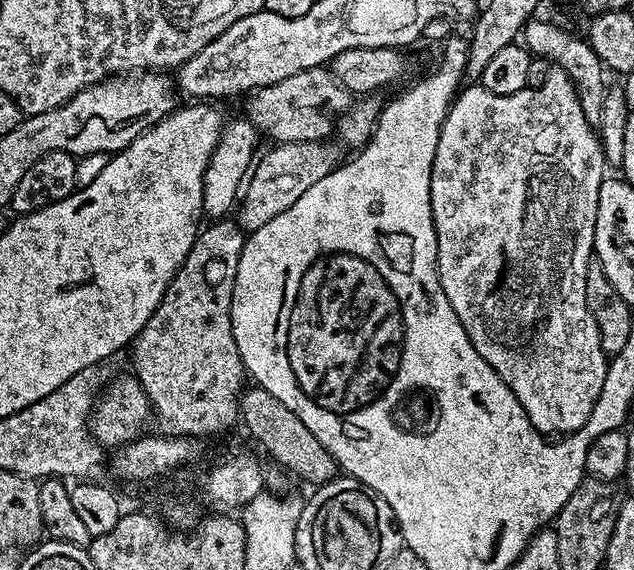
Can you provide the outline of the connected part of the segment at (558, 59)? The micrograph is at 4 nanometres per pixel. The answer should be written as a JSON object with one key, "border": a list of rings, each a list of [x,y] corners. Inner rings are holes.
{"border":[[[533,18],[524,26],[522,43],[533,57],[547,58],[555,67],[567,74],[574,90],[578,94],[578,106],[582,106],[582,114],[586,114],[586,122],[593,126],[599,125],[602,118],[602,102],[606,102],[606,94],[610,90],[610,84],[604,81],[606,69],[604,63],[594,54],[594,50],[588,45],[587,39],[575,36],[548,20]]]}

